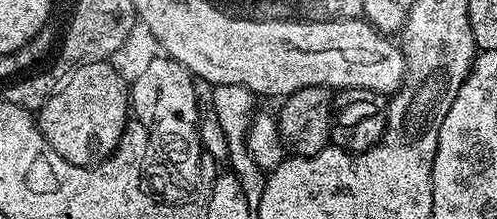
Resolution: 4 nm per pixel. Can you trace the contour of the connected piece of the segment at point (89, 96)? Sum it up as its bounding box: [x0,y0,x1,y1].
[36,61,131,167]

